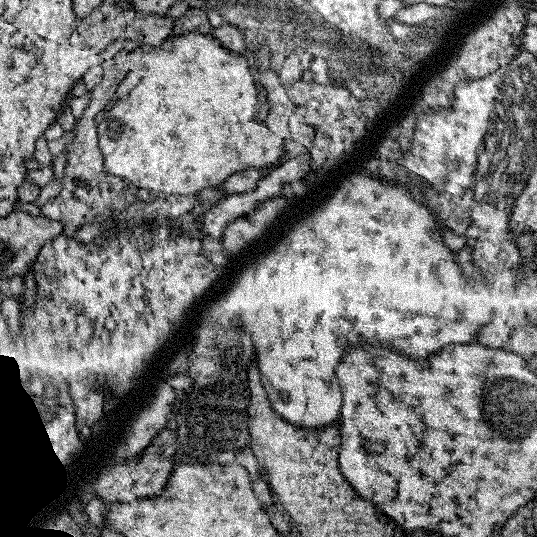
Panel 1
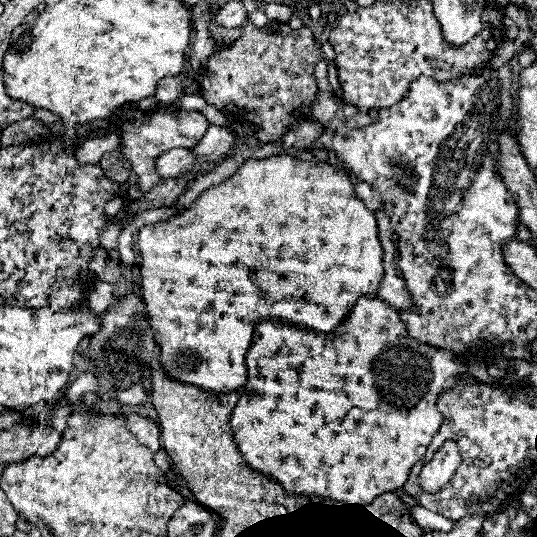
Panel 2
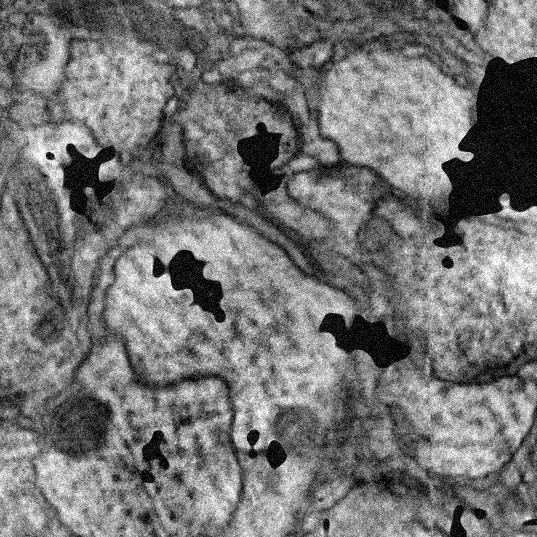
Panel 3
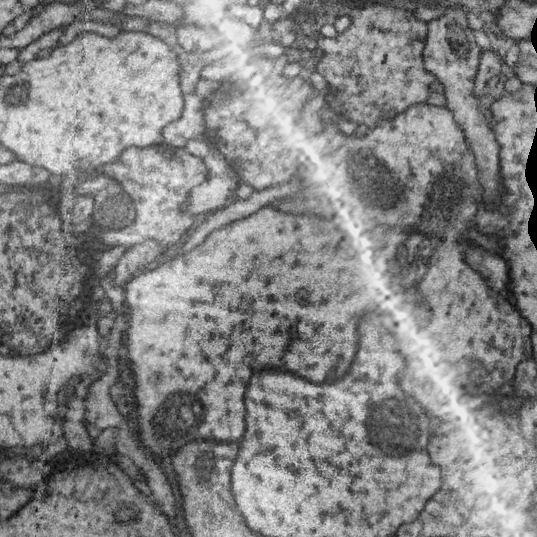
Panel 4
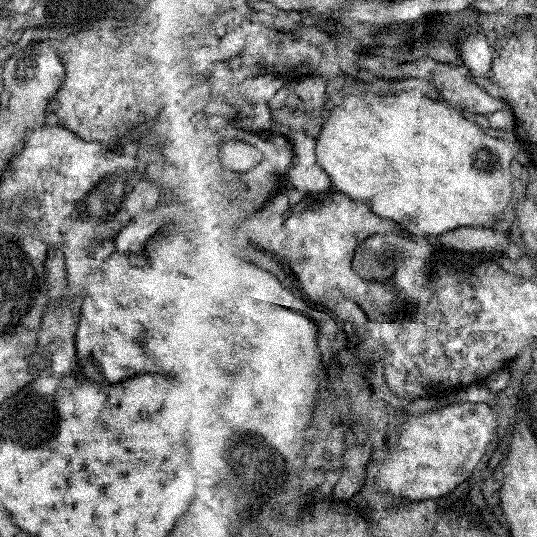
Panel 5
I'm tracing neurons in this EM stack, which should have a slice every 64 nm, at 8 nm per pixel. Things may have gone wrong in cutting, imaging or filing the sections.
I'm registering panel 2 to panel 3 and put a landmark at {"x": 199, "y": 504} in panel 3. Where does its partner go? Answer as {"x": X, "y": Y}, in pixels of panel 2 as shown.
{"x": 271, "y": 449}

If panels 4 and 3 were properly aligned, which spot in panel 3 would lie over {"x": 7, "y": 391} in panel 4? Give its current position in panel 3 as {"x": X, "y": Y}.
{"x": 472, "y": 420}

